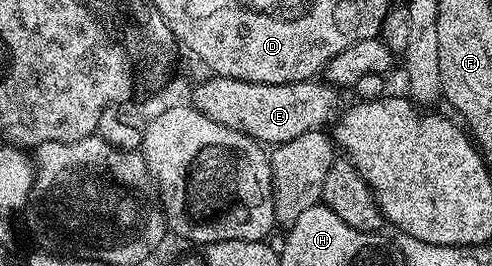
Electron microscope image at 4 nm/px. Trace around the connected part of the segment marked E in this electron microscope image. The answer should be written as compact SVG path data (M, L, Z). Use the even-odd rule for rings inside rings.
M209 77L206 83L194 89L191 103L211 117L211 121L219 121L219 125L242 131L262 145L276 145L295 141L295 137L303 137L303 133L324 128L324 123L328 124L334 116L333 106L337 103L338 92L328 82L317 82L321 81L267 85Z

